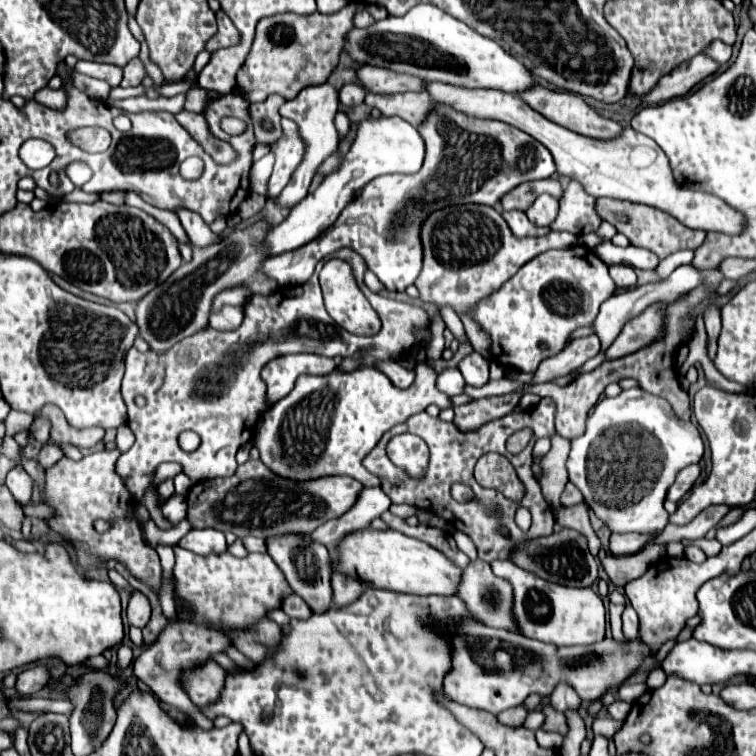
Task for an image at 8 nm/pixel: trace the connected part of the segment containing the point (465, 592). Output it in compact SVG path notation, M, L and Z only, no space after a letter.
M475 559L471 561L465 569L463 569L463 577L457 589L457 597L461 597L467 605L467 609L485 625L489 627L497 627L497 629L507 629L513 631L517 629L517 625L513 623L513 615L511 615L511 605L513 605L513 591L509 581L495 577L489 563Z

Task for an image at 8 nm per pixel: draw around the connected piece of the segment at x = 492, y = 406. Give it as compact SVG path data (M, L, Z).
M511 393L511 395L501 395L501 397L485 397L461 407L453 407L455 411L453 423L461 431L475 431L481 425L511 413L517 407L519 397L521 397L519 393Z

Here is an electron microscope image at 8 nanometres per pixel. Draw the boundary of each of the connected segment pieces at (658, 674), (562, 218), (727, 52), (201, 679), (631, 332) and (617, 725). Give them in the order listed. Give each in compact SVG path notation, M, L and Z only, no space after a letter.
M657 667L657 669L653 669L653 671L649 673L647 687L649 687L649 689L657 689L657 687L661 687L661 685L665 683L665 679L667 679L667 675L663 673L663 669L661 669L661 667Z
M571 181L559 199L559 213L549 225L551 231L569 231L573 235L583 235L597 231L601 219L595 213L595 197L585 193L585 189Z
M719 41L713 43L713 47L709 45L709 49L705 49L703 53L707 53L709 57L713 57L719 63L727 63L731 59L731 47L725 43L719 43Z
M211 659L203 661L197 667L193 665L193 667L185 669L185 673L181 677L181 685L183 685L185 693L199 707L209 705L211 701L215 701L219 697L219 691L223 689L223 681L225 681L225 669L221 669Z
M655 303L649 309L645 309L645 313L641 313L639 317L627 321L625 329L605 351L605 357L619 359L649 345L653 337L661 333L661 307L667 307L667 303Z
M597 717L593 721L592 730L594 735L605 735L611 739L621 729L621 725L623 725L623 721L617 721L613 717Z

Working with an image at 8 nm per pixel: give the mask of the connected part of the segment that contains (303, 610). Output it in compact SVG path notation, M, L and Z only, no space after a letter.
M295 593L287 595L287 599L283 599L283 611L289 615L289 617L295 617L295 619L307 619L313 615L313 611L309 609L309 605Z

